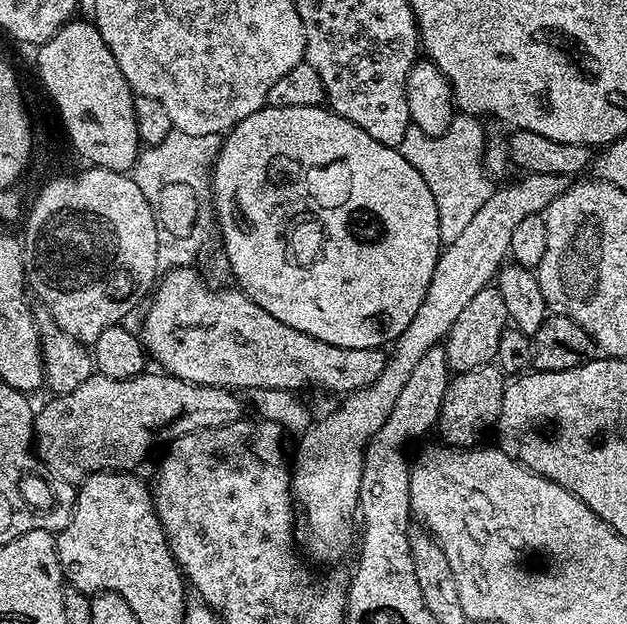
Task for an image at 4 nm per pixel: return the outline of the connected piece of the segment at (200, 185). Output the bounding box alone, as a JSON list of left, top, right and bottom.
[129,129,220,268]

